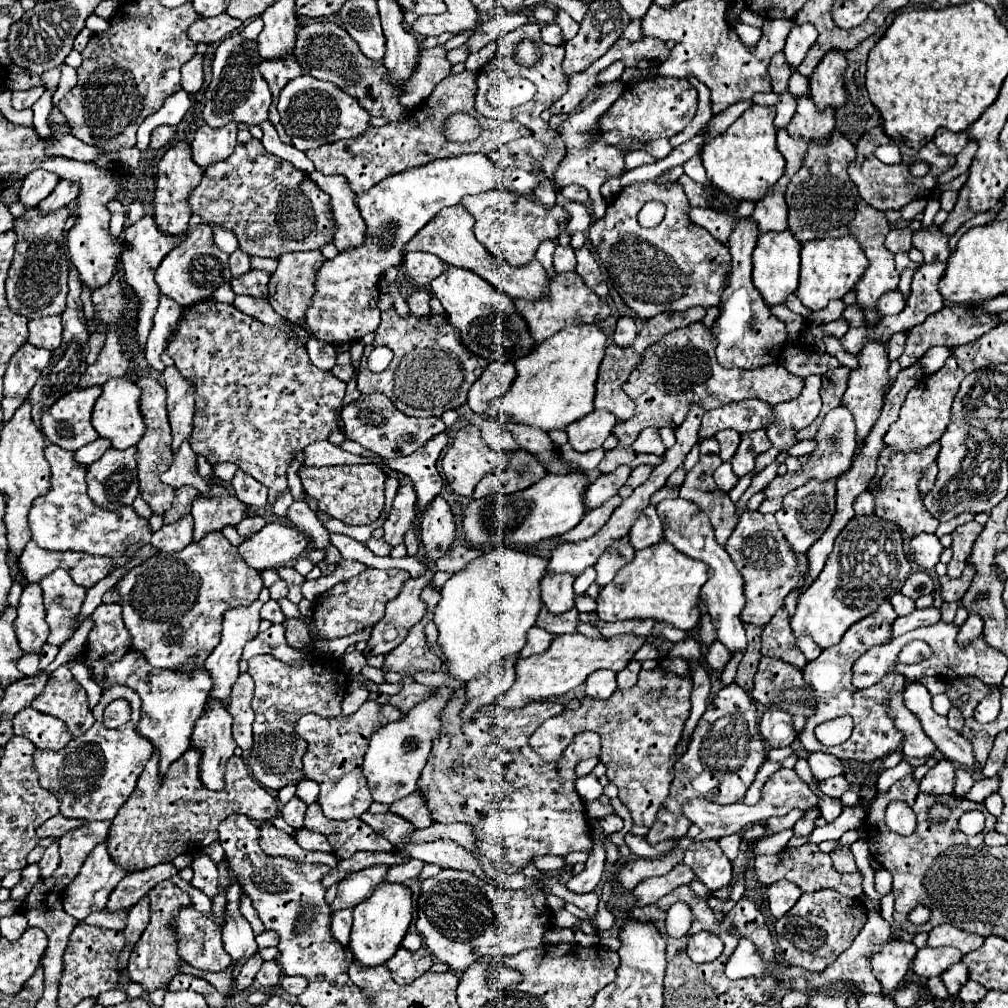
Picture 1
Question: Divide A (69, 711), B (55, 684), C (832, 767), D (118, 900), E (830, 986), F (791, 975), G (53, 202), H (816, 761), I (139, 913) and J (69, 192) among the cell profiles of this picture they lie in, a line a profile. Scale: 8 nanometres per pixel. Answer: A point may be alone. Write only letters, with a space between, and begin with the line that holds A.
A B
C H
D
E F
G J
I

